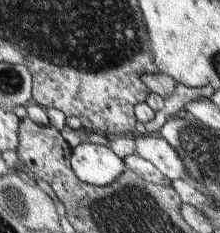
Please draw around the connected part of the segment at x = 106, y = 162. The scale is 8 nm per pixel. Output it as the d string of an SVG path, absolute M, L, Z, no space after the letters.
M89 141L82 142L76 147L72 148L72 168L83 182L93 186L104 187L112 184L118 179L118 176L126 170L125 161L123 157L118 157L112 148L92 144Z

